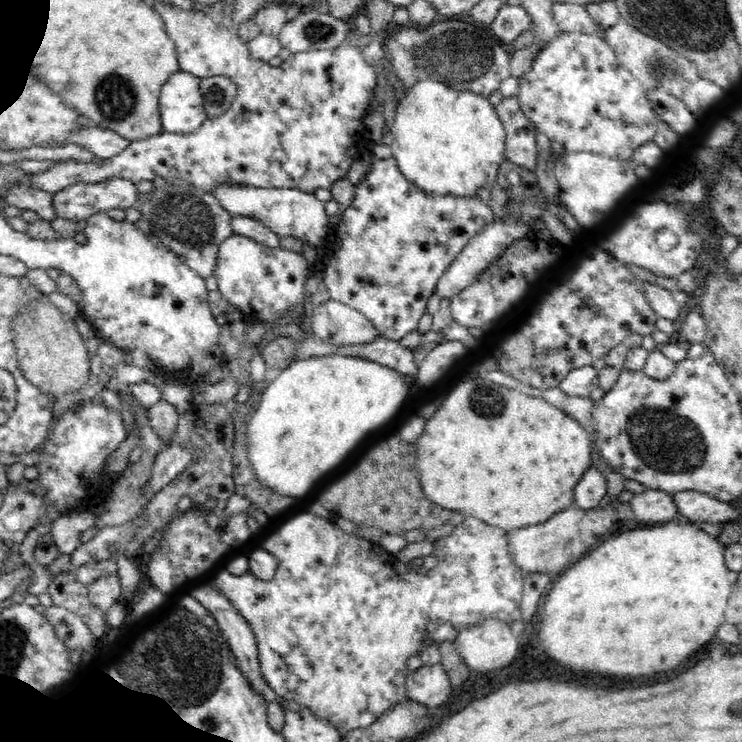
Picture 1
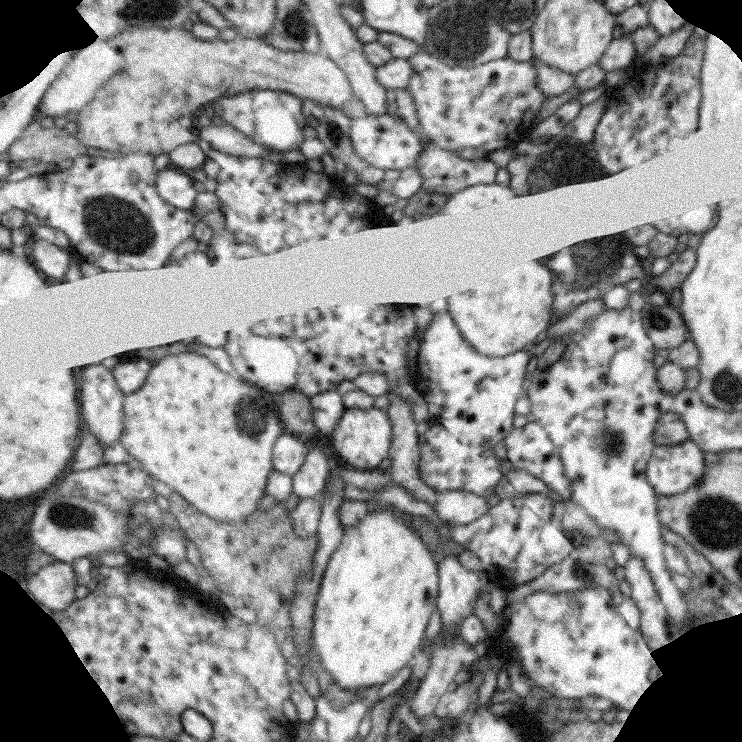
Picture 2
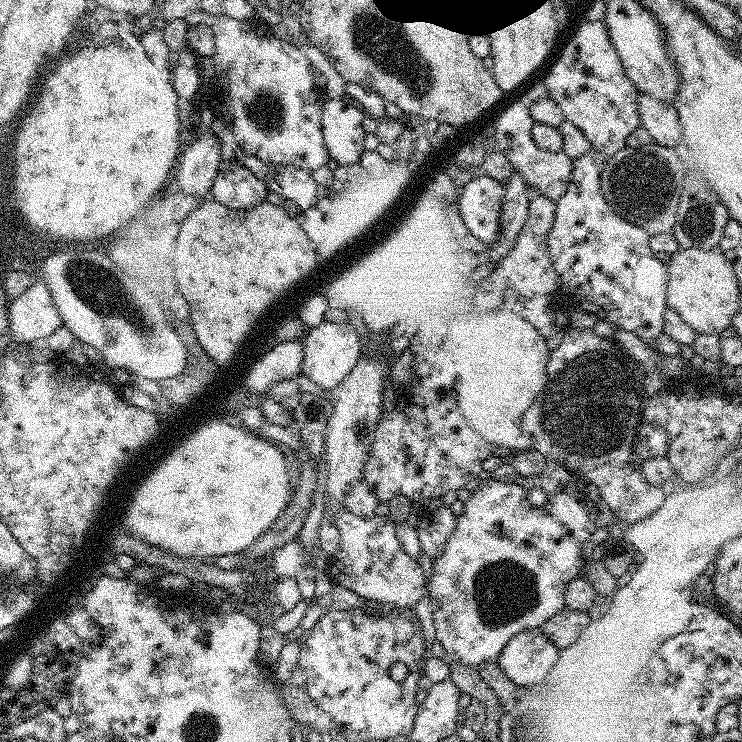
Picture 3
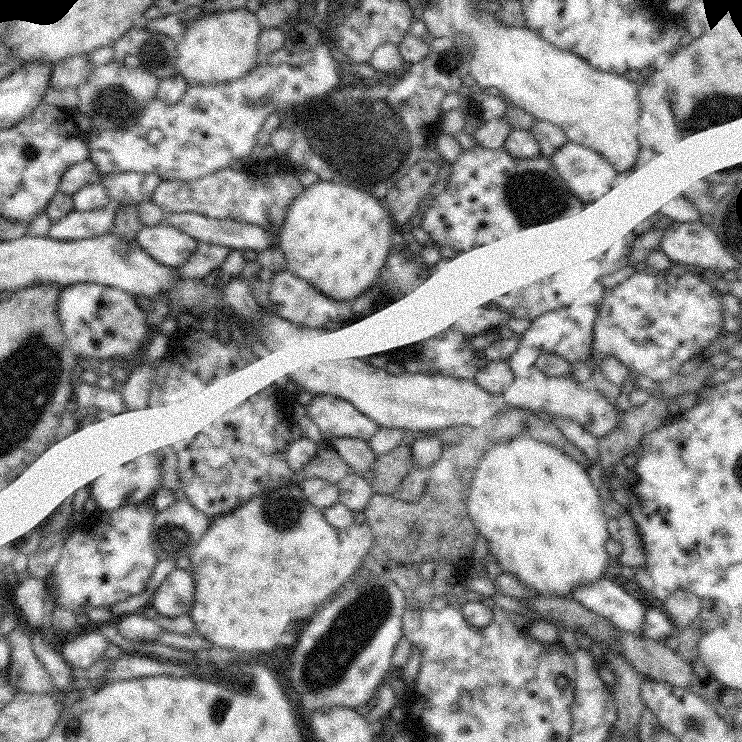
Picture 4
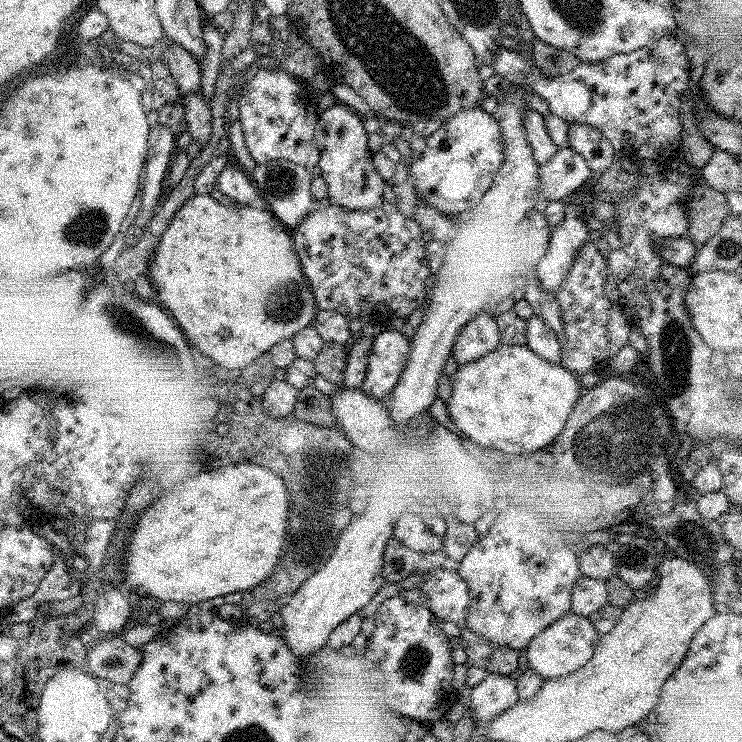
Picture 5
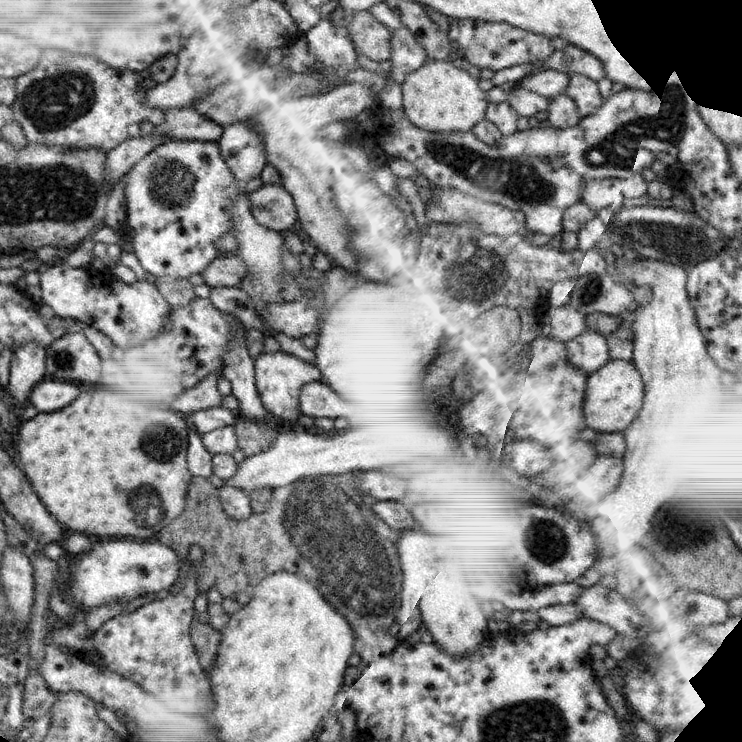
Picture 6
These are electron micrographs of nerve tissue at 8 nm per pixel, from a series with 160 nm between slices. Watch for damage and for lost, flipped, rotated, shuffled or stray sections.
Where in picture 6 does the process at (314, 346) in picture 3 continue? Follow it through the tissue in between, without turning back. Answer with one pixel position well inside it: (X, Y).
(280, 377)

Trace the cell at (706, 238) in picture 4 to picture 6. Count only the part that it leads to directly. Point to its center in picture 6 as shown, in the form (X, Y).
(603, 476)

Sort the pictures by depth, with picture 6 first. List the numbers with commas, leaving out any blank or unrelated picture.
6, 5, 4, 3, 2, 1

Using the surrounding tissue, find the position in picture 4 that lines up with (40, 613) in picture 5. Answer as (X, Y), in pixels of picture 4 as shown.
(646, 698)

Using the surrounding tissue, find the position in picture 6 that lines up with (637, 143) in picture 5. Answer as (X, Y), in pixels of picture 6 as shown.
(261, 47)

